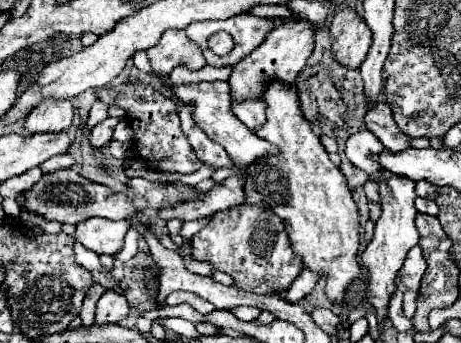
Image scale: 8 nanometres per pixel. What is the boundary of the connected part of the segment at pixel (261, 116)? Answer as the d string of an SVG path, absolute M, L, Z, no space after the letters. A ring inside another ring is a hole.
M246 99L242 103L232 101L232 111L252 131L256 131L266 121L266 103L264 101L252 101L252 99Z

